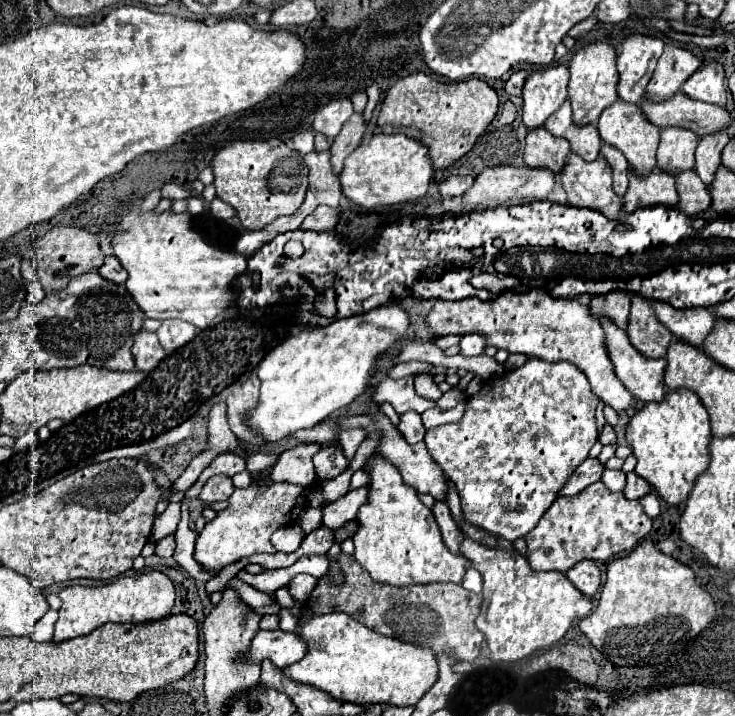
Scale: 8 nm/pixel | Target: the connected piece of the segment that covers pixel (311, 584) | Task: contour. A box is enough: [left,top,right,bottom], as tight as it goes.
[288,575,317,602]

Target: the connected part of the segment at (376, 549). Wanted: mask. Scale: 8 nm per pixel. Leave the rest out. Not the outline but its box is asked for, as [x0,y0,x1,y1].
[353,454,467,586]

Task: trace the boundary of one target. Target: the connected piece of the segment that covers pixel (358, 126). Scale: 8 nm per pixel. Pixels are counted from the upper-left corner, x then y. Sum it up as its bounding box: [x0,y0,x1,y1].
[331,114,367,174]

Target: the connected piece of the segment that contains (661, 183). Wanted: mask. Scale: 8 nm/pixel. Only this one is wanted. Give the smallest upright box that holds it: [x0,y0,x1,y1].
[623,170,677,214]

